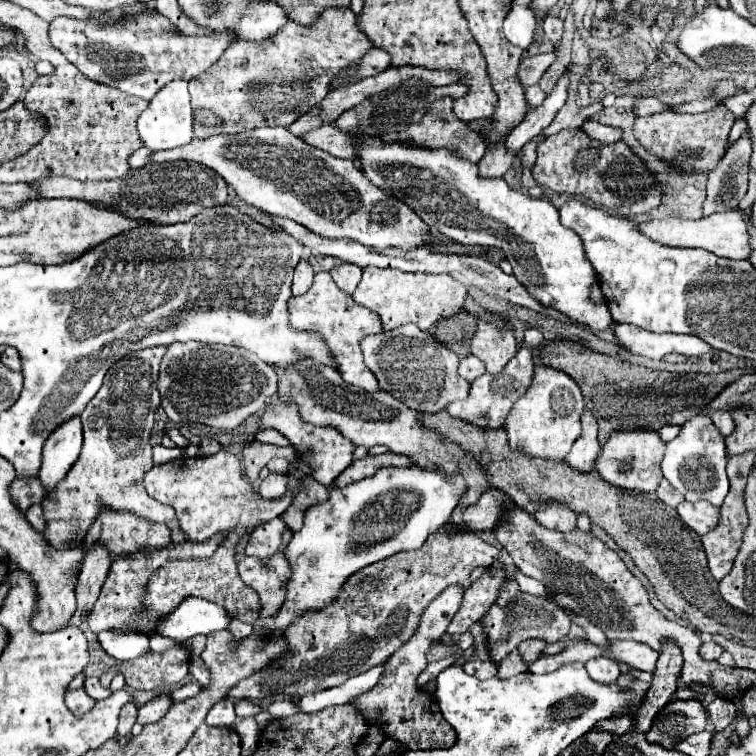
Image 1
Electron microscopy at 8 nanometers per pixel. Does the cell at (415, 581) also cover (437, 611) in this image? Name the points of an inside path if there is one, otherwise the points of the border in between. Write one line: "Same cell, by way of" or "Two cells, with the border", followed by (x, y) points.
Two cells, with the border (398, 649), (415, 635), (415, 632), (419, 629), (423, 612), (439, 594), (442, 594), (442, 591), (445, 591), (450, 585), (459, 585), (465, 590)

